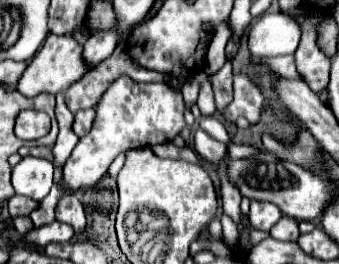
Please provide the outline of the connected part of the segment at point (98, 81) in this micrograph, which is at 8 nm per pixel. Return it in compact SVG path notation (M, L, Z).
M120 43L108 59L94 65L82 79L72 83L72 87L68 87L64 91L68 109L72 113L76 113L76 111L94 107L98 103L98 99L102 97L102 93L108 89L110 81L114 81L118 75L130 75L134 81L148 81L148 83L166 79L162 73L142 69L138 65L134 67L132 59L126 55L126 45Z

